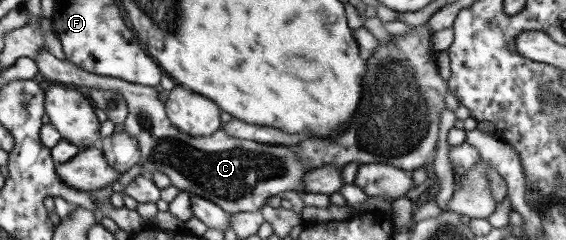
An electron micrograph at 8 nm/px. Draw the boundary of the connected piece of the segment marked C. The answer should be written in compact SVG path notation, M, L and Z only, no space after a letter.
M44 48L36 52L33 61L38 73L52 83L72 83L110 90L123 99L127 115L122 130L131 134L138 144L140 159L136 164L140 165L141 175L148 177L155 171L164 173L179 192L202 197L228 213L259 211L266 199L281 195L284 191L300 191L302 188L302 176L308 169L298 161L293 147L236 139L226 135L222 127L208 137L190 137L168 121L163 104L158 101L158 93L153 87L88 73L68 60L54 58Z

